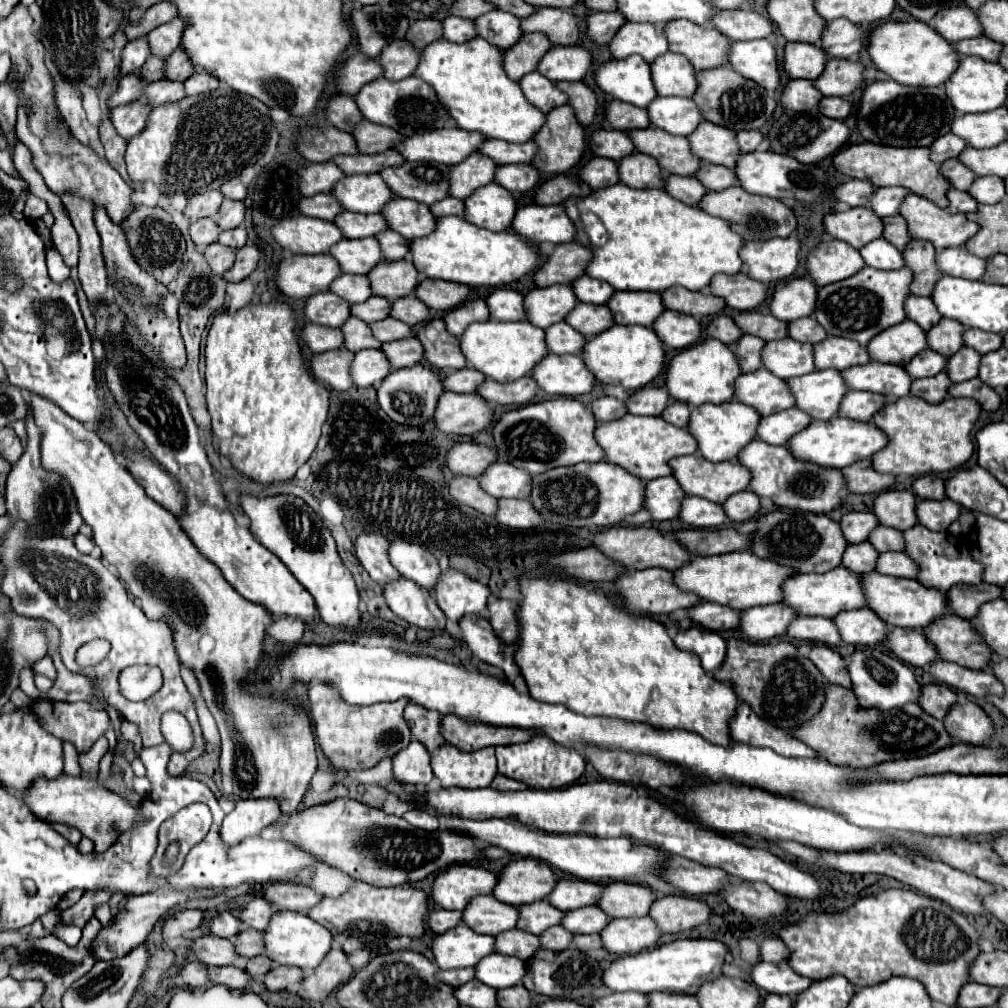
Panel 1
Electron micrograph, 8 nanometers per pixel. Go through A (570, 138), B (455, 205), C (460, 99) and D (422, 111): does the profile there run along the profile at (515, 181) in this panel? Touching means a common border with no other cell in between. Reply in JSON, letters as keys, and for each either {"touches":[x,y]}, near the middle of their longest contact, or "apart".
{"A":{"touches":[534,167]},"B":"apart","C":"apart","D":"apart"}

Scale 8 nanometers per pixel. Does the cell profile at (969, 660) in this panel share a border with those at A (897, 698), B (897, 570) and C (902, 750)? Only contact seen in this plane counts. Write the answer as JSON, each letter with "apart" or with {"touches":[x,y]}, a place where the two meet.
{"A":"apart","B":"apart","C":"apart"}

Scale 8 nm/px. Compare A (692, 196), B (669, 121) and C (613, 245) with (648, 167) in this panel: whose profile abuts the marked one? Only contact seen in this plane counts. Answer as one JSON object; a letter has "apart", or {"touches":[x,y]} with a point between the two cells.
{"A":{"touches":[664,181]},"B":"apart","C":{"touches":[639,188]}}

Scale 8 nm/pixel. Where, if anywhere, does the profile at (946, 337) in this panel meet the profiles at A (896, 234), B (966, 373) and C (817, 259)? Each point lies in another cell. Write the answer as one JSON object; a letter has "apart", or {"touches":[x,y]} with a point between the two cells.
{"A":"apart","B":{"touches":[955,352]},"C":"apart"}

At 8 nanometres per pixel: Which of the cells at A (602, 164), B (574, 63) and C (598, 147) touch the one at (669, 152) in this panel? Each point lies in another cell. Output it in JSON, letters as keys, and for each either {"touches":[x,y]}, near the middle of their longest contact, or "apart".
{"A":"apart","B":"apart","C":{"touches":[631,141]}}

